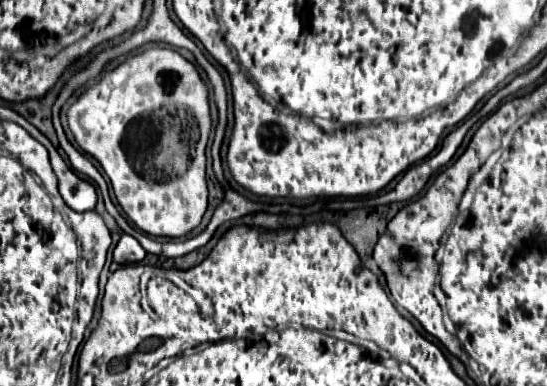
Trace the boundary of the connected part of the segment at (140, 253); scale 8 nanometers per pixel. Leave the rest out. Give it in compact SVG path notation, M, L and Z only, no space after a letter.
M121 235L113 251L113 259L117 263L137 263L137 261L143 261L143 257L145 257L145 251L141 249L139 241L131 235Z

